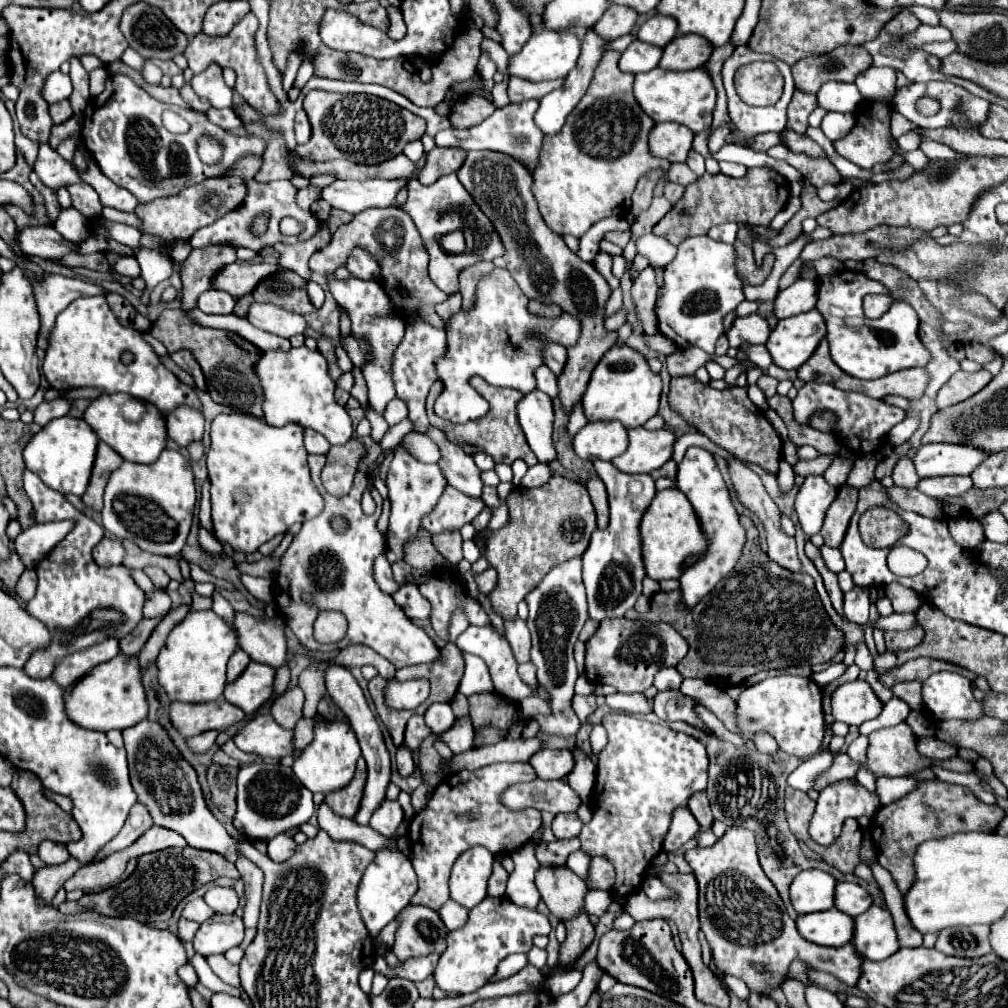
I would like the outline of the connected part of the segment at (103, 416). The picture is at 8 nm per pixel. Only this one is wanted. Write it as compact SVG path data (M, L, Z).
M103 394L91 402L85 412L85 422L97 432L97 436L109 444L117 454L129 462L151 464L167 446L165 418L151 402L137 400L129 394Z

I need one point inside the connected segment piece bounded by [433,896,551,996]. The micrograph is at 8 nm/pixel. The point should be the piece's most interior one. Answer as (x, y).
(496, 928)

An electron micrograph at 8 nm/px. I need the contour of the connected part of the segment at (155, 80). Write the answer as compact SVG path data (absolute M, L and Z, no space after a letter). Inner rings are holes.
M145 60L141 74L143 74L143 78L145 78L149 84L159 84L159 80L161 80L161 76L163 76L163 72L161 72L153 62L149 62L149 60Z

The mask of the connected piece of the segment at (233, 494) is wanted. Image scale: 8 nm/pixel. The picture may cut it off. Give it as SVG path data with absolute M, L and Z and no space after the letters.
M237 411L220 414L213 420L206 465L208 475L211 476L211 522L217 542L229 544L233 550L239 552L257 552L261 544L277 534L285 534L295 522L305 522L321 514L323 498L309 478L303 430L305 428L297 424L273 428L265 420Z

